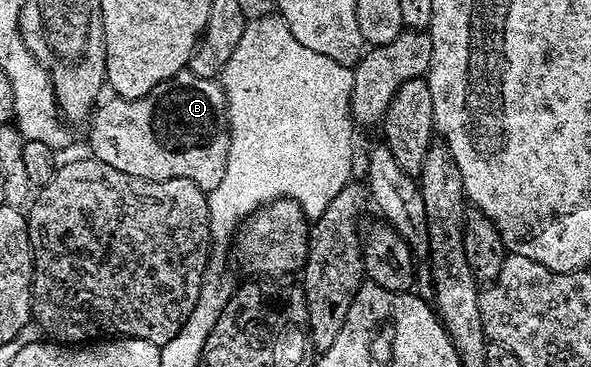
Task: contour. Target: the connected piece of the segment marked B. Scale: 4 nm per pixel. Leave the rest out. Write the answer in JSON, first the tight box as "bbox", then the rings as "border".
{"bbox":[88,68,232,192],"border":[[[185,68],[170,80],[158,84],[158,88],[146,92],[146,96],[112,96],[109,99],[109,102],[101,101],[90,118],[92,127],[88,130],[88,146],[92,149],[89,150],[91,157],[102,164],[110,164],[110,168],[118,168],[118,172],[146,180],[181,178],[198,184],[198,188],[205,192],[218,188],[226,172],[232,133],[228,130],[228,101],[223,85],[217,79],[194,76]]]}

